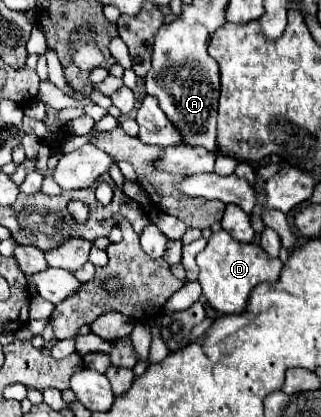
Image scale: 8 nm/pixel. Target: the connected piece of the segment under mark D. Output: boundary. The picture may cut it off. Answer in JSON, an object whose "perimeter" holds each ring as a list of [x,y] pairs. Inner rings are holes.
{"perimeter":[[[214,232],[206,244],[206,248],[196,256],[200,266],[202,296],[206,302],[218,310],[220,314],[240,314],[246,308],[248,296],[254,286],[260,282],[274,282],[280,276],[280,258],[268,258],[268,254],[258,244],[240,244],[228,232]]]}

